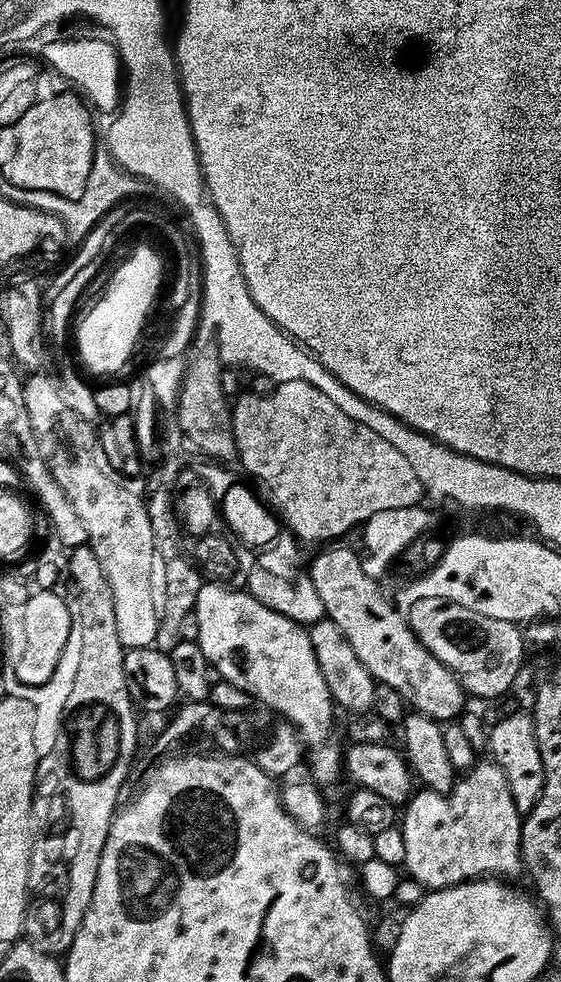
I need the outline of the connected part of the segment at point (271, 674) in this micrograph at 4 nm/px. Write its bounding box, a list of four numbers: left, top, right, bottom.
[194,582,342,785]

